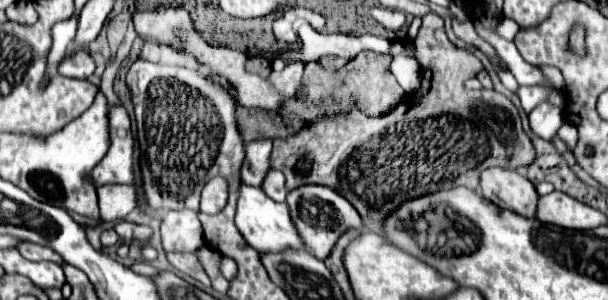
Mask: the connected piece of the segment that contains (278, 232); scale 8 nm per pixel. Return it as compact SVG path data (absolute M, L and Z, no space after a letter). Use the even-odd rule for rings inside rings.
M246 184L240 188L240 198L238 198L238 208L236 208L236 226L240 234L244 234L246 242L262 254L268 254L268 252L276 254L284 250L306 250L304 240L300 238L292 222L288 206L278 204L272 198L268 198L262 188L252 188Z

